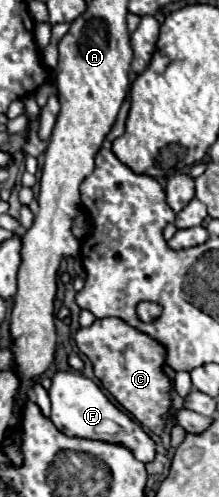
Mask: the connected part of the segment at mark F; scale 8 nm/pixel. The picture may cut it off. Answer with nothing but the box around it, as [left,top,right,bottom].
[48,371,156,463]

